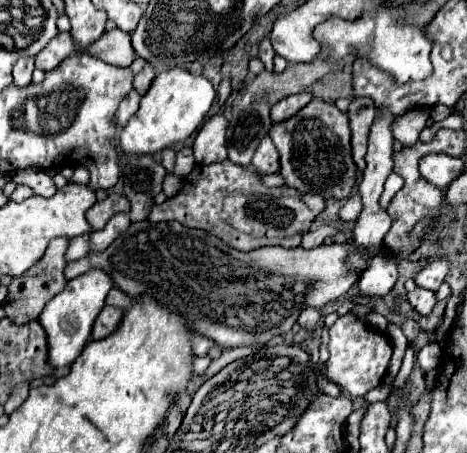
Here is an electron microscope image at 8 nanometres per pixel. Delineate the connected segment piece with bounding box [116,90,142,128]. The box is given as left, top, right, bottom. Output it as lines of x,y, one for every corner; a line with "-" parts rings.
130,90
130,94
122,100
120,108
118,108
118,114
116,114
116,124
118,128
124,128
124,124
130,120
132,114
136,114
138,110
138,104
140,104
140,94
136,90

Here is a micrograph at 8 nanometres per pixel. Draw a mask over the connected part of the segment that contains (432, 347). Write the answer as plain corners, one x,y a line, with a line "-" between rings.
428,344
417,353
417,361
421,368
429,371
438,366
438,358
440,358
440,346
438,344

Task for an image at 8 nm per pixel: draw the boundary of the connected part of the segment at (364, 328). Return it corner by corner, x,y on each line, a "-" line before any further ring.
346,314
340,316
330,326
328,352
330,352
330,358
326,362
328,380
342,386
348,394
366,394
382,384
382,378
386,376
388,362
392,356
392,344
384,332
370,328
360,316

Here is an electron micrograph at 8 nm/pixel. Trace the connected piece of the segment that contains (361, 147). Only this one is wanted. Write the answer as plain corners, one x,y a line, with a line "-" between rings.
354,98
348,106
348,118
350,118
350,130
352,130
352,158
360,170
364,170
366,162
366,146
368,146
368,134
370,126
376,118
374,102
368,98

